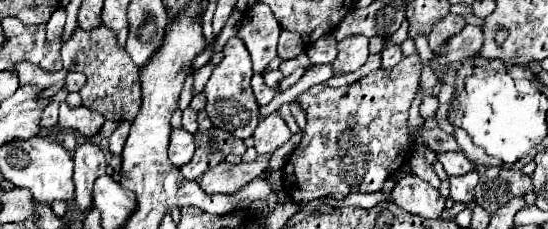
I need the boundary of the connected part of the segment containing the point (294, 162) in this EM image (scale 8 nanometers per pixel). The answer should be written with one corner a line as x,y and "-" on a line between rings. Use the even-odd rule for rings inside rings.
403,56
403,60
391,70
377,70
361,78
359,82
345,88
331,88
327,84
317,84
305,90
295,102
307,116
305,134
287,160
285,186
297,204
307,204
317,198
335,198
341,200
351,192
377,192
383,188
385,180
391,178
391,170
399,170
411,154
409,140
409,108
415,98
421,78
421,60
419,56

